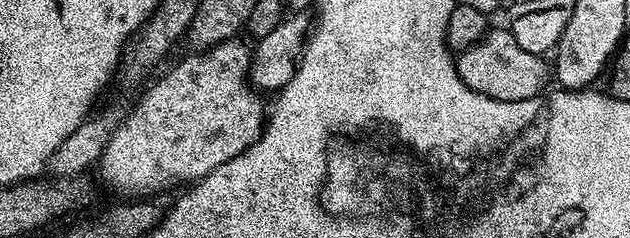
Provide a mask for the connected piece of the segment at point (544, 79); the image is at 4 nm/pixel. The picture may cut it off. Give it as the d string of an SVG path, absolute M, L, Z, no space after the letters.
M508 28L486 30L481 42L460 51L455 61L459 76L463 84L467 84L467 88L500 102L518 102L538 97L544 91L541 89L551 82L550 63L548 66L542 55L532 54L526 52L524 48L519 48L519 43Z

